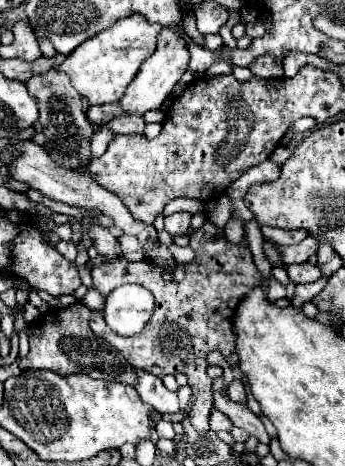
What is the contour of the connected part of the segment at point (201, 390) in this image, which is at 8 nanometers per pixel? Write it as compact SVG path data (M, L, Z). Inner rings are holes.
M205 221L201 229L191 233L191 249L197 253L197 257L187 265L175 265L173 281L163 281L163 271L167 267L153 263L153 261L127 261L125 257L115 257L111 263L103 263L99 267L93 267L93 289L97 289L103 295L109 295L117 285L125 283L137 283L145 289L149 289L155 297L155 311L153 317L147 321L141 333L135 333L131 337L115 335L105 319L103 311L93 311L89 319L89 327L95 335L103 337L109 345L113 345L133 367L151 371L153 375L163 378L173 371L179 371L187 375L189 387L193 389L195 403L189 411L189 419L193 427L199 433L209 431L209 413L213 409L213 389L211 379L205 373L207 369L207 355L211 351L219 351L223 355L231 355L235 349L235 335L233 335L233 315L237 303L251 291L255 285L268 287L267 297L269 301L275 301L286 297L286 288L277 283L274 277L263 277L253 259L247 245L233 245L227 241L223 231L213 225L211 221Z

